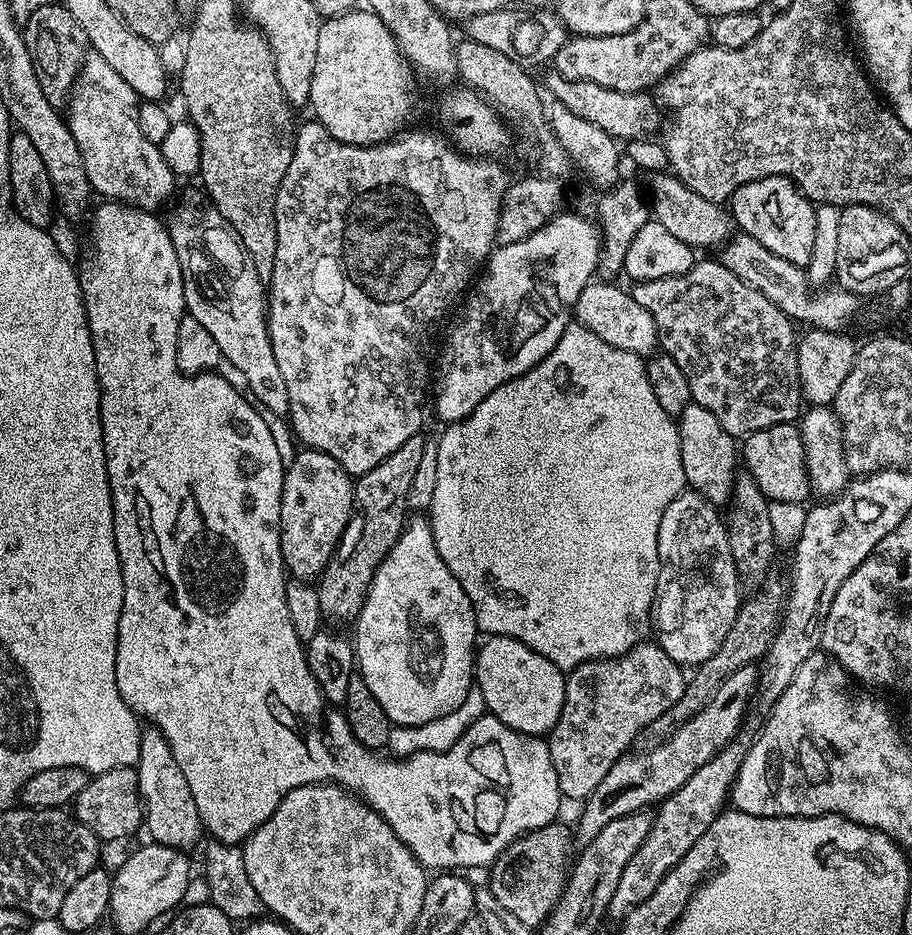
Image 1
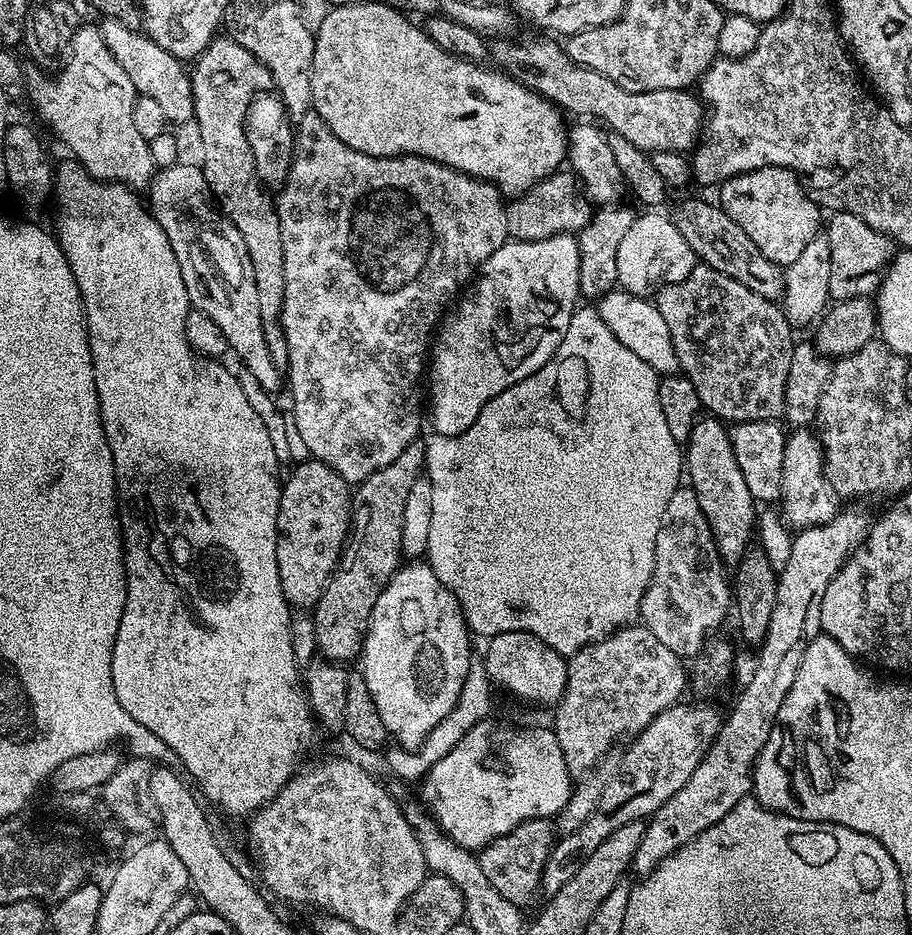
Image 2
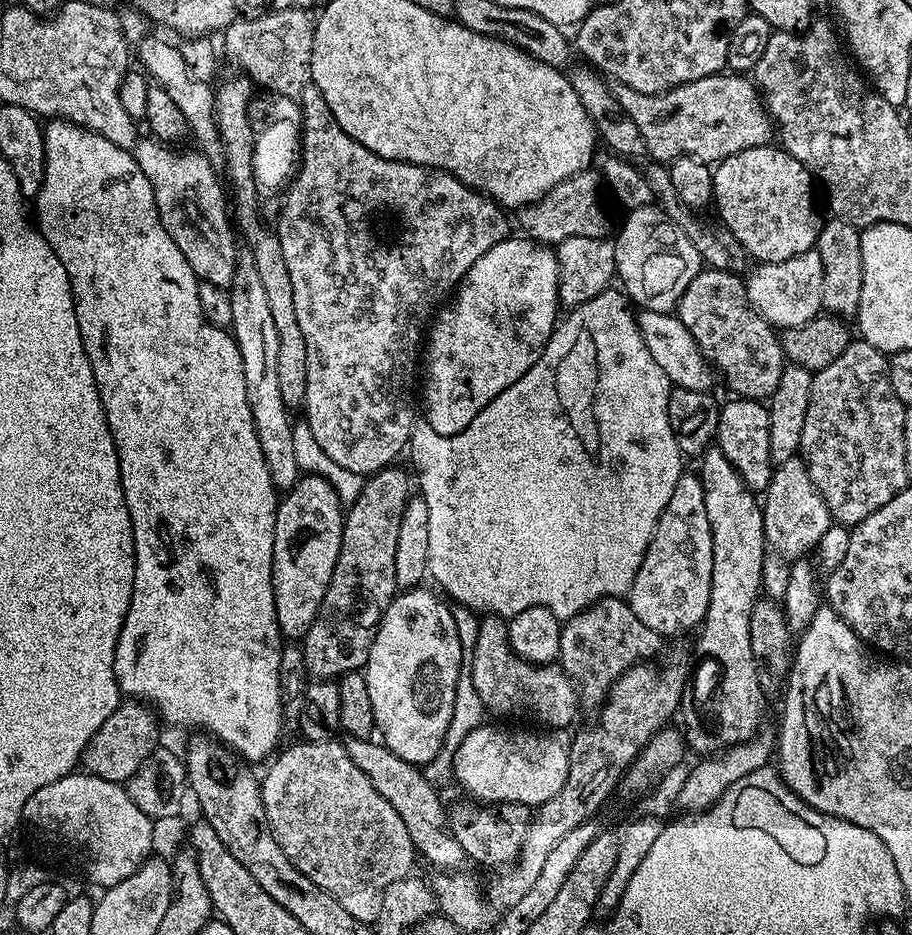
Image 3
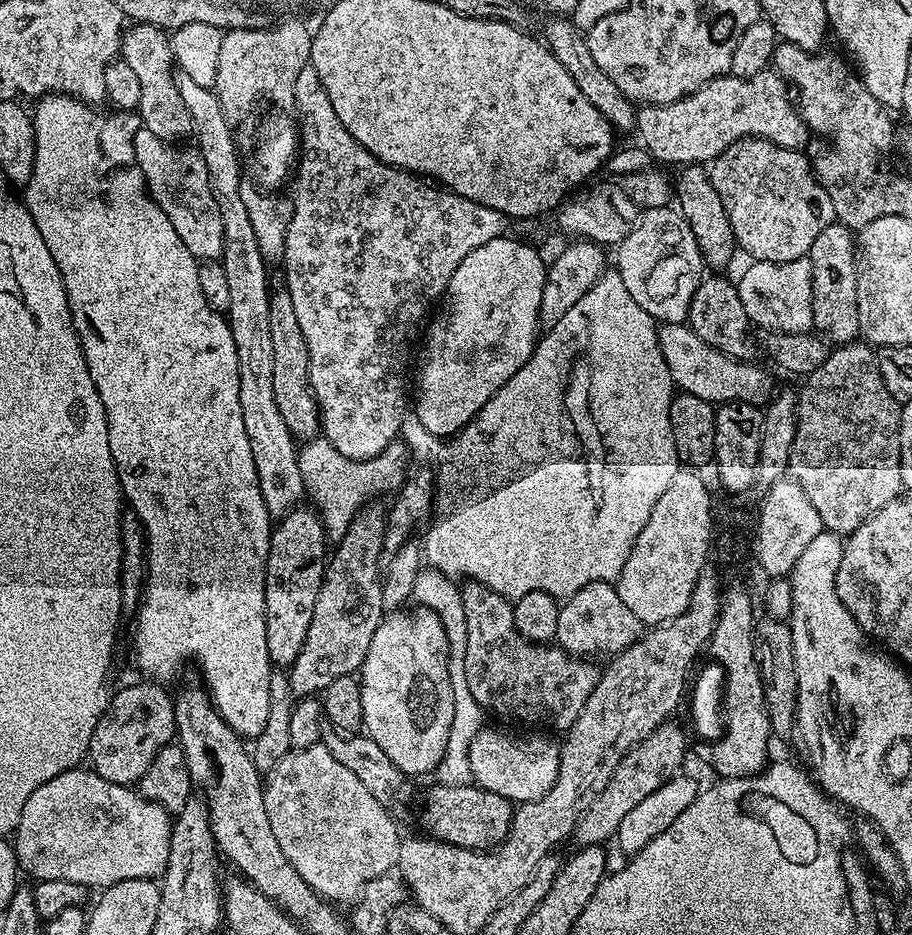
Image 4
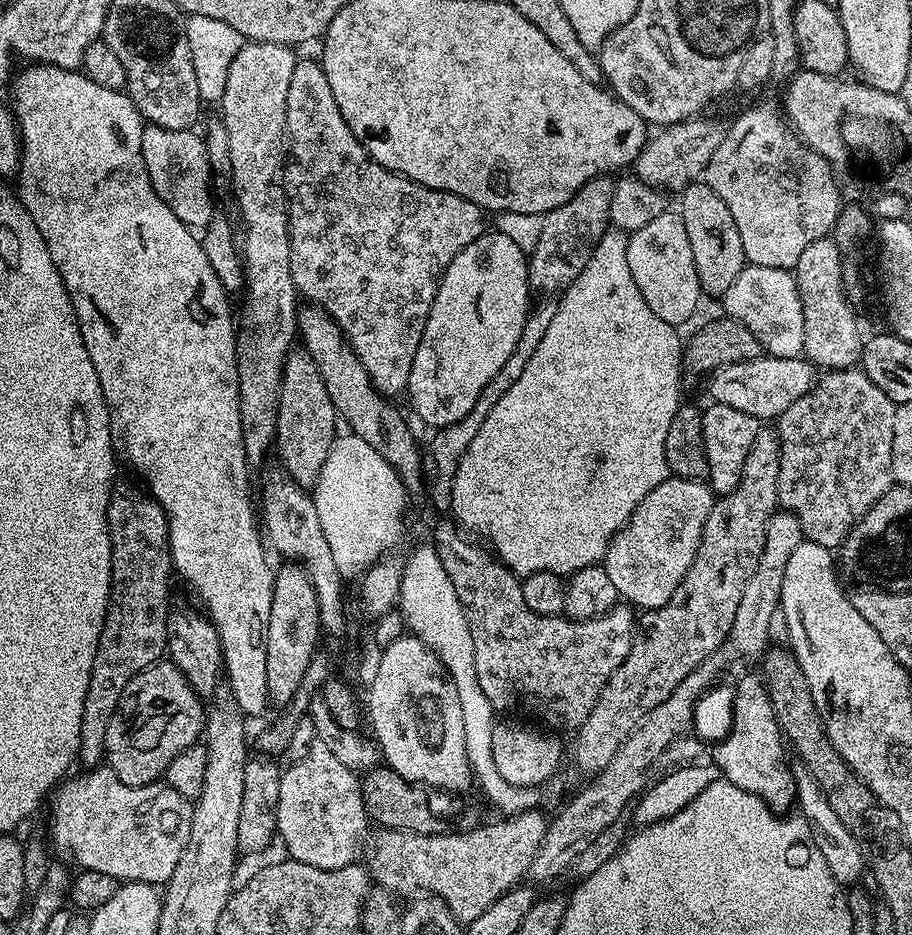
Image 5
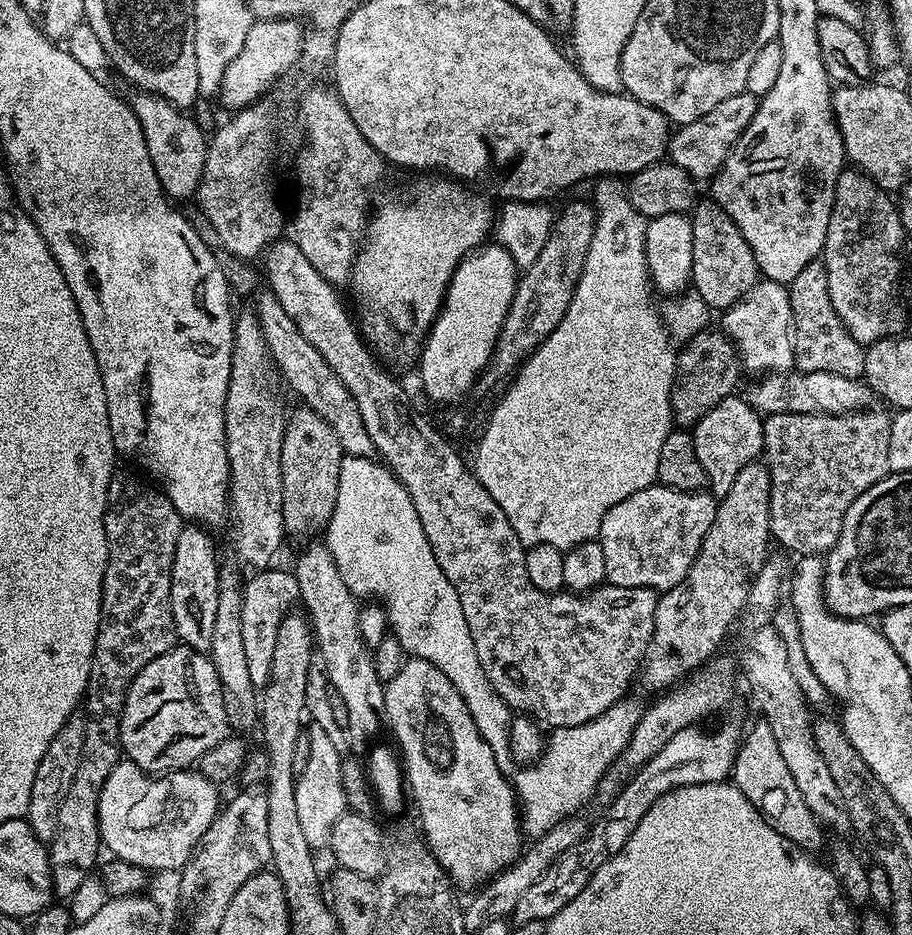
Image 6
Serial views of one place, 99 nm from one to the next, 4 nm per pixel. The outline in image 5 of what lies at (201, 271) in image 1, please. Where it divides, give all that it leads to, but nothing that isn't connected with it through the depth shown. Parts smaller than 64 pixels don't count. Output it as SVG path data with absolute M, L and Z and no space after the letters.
M148 124L142 134L142 158L146 162L146 170L158 198L162 198L162 202L166 202L166 206L170 206L174 214L178 214L187 228L207 228L214 215L214 169L208 157L208 148L204 144L204 136L196 133L196 130L166 130L157 124Z

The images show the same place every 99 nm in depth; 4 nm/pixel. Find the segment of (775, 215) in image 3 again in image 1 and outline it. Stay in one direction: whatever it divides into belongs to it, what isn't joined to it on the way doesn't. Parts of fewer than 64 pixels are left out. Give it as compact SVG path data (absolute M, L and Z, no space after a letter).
M766 176L738 186L730 201L730 216L741 233L758 238L766 250L786 258L791 264L806 266L814 250L814 214L816 209L793 180L786 176Z

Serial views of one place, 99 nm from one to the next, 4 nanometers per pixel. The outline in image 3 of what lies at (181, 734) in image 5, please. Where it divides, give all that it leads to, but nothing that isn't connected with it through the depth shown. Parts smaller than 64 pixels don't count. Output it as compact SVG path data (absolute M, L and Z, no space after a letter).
M121 703L90 738L82 757L82 764L85 764L83 767L98 778L123 785L158 747L159 740L156 739L160 736L160 728L156 725L156 720L158 721L157 713L147 703Z

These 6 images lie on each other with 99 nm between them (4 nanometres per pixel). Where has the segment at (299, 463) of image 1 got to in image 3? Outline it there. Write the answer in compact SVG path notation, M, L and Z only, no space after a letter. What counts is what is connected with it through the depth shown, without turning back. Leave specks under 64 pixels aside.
M311 474L301 475L294 487L287 489L277 503L272 589L280 635L289 641L303 641L330 586L330 578L343 546L346 512L340 507L342 501L330 482Z

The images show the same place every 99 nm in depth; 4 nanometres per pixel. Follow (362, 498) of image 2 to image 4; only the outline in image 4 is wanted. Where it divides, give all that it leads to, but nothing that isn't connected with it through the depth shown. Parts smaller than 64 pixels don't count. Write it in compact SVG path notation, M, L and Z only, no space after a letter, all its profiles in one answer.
M366 508L353 520L343 538L335 545L330 559L326 564L324 585L318 596L314 608L314 618L310 622L310 634L306 634L306 642L298 654L298 658L290 666L292 672L288 676L287 687L297 697L312 698L323 694L330 682L343 676L359 673L364 664L366 654L370 650L370 642L374 642L374 634L378 630L381 620L386 613L382 608L384 581L382 579L382 562L380 554L384 549L384 536L387 530L387 517L385 511L376 508Z

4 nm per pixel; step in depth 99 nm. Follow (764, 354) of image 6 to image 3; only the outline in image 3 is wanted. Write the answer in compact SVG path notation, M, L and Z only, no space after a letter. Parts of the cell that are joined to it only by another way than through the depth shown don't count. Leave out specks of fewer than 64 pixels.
M803 252L786 262L774 262L773 264L760 264L752 272L752 277L747 277L748 300L752 308L767 320L773 328L783 330L797 328L806 322L810 322L822 312L822 258L817 252Z

